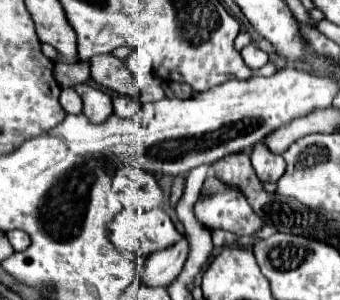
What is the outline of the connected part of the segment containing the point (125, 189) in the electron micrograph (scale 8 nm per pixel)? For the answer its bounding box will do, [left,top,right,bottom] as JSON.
[112,165,162,209]

